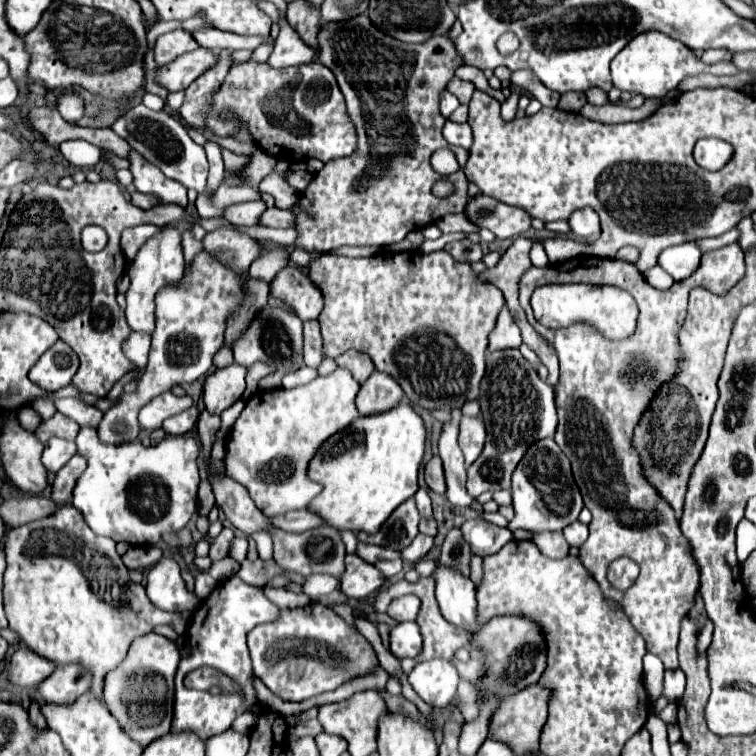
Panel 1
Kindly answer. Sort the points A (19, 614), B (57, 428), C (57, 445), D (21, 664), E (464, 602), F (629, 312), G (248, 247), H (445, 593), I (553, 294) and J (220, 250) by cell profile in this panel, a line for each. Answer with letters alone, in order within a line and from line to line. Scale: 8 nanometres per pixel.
A
B
C
D
E H
F I
G J

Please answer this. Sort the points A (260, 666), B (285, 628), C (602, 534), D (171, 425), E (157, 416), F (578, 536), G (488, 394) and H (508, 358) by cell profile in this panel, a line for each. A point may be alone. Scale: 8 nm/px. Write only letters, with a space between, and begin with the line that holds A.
A B
C
D
E
F
G H

